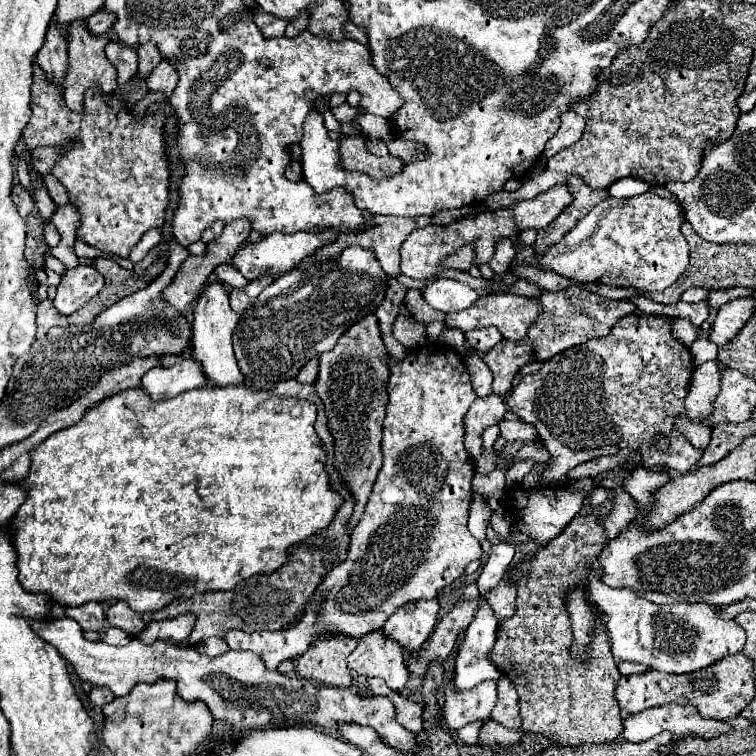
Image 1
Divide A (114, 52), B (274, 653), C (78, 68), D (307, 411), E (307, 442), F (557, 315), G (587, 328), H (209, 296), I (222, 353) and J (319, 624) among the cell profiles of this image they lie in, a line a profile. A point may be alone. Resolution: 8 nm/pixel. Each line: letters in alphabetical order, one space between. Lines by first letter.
A
B J
C
D E
F G
H I

